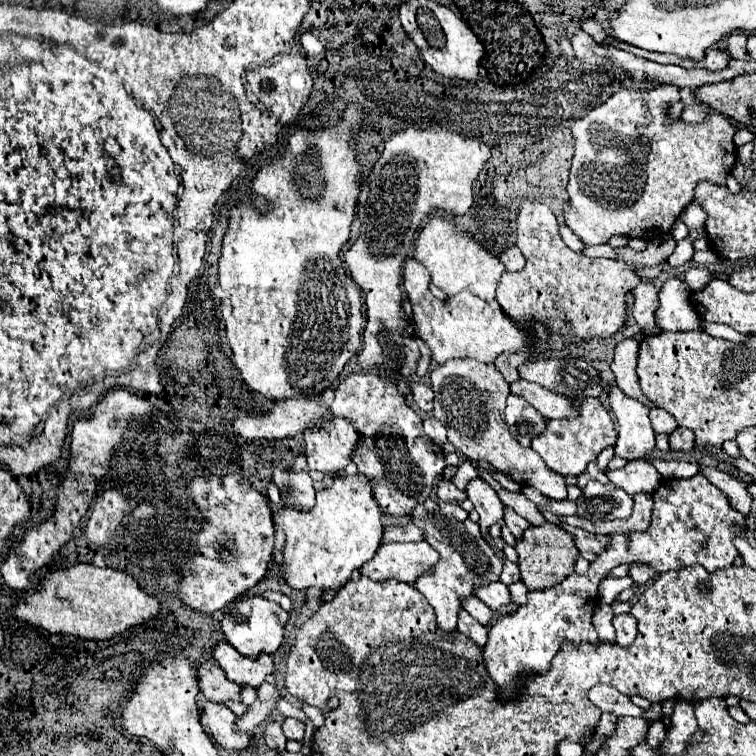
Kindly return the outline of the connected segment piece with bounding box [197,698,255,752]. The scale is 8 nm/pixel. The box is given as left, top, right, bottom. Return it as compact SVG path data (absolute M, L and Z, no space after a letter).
M199 698L197 708L199 708L201 720L205 716L205 724L207 724L207 730L213 734L213 740L219 746L223 746L225 750L241 752L241 750L249 748L251 744L255 744L249 734L233 732L233 716L235 714L225 704L215 704L205 698Z

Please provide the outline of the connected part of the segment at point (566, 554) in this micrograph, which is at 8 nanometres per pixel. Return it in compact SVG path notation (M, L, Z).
M545 522L541 526L529 526L523 536L515 540L515 550L519 554L517 566L521 570L521 582L527 586L529 592L547 590L561 584L569 574L573 574L573 564L579 554L571 536L551 522Z

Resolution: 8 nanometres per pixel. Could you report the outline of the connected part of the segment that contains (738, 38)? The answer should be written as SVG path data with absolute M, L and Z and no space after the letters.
M731 34L731 36L727 38L727 52L731 54L731 58L751 60L749 54L745 52L745 34Z

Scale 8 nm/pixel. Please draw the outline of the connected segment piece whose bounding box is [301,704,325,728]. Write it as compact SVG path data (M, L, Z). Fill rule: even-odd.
M305 704L301 710L303 710L305 718L307 718L315 728L321 728L321 726L323 726L323 722L325 722L323 710L319 710L319 708L315 708L315 706L307 706L307 704Z

